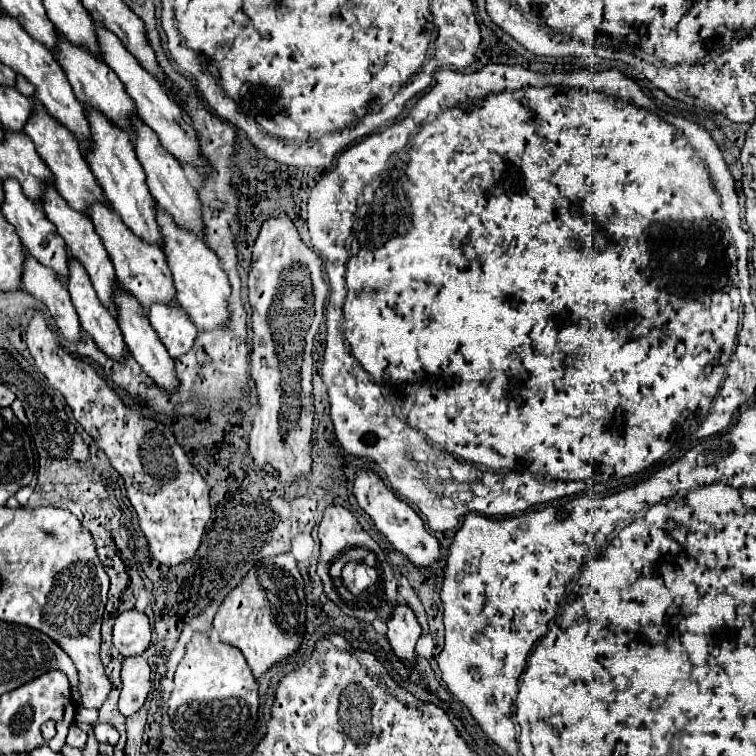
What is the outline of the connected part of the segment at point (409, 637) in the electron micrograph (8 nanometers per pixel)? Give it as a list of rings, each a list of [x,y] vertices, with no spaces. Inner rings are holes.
[[[397,605],[391,619],[387,621],[387,627],[389,627],[387,639],[389,639],[397,659],[409,669],[417,667],[415,645],[417,645],[417,639],[421,637],[421,627],[419,627],[413,611],[407,605]]]

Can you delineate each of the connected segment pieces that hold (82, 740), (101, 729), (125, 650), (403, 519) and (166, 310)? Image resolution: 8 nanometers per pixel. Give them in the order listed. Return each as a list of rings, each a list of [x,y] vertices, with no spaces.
[[[77,725],[69,727],[69,735],[67,735],[67,745],[77,747],[77,749],[85,749],[87,745],[87,733],[83,733]]]
[[[97,723],[97,725],[93,727],[93,731],[95,731],[97,741],[101,741],[101,743],[111,743],[111,745],[115,745],[115,743],[119,741],[119,733],[117,733],[117,729],[113,729],[113,725]]]
[[[135,609],[123,611],[113,625],[113,645],[123,657],[143,655],[151,643],[149,619]]]
[[[359,469],[357,471],[357,479],[355,479],[355,497],[359,507],[373,519],[373,523],[377,525],[377,529],[391,541],[391,545],[403,553],[415,567],[421,569],[429,569],[431,565],[437,563],[439,555],[441,555],[441,543],[437,541],[437,537],[433,537],[427,529],[423,519],[399,497],[395,497],[395,493],[385,487],[385,483],[367,469]]]
[[[177,303],[153,305],[149,309],[149,321],[173,359],[185,355],[193,347],[199,333],[189,321],[189,315]]]

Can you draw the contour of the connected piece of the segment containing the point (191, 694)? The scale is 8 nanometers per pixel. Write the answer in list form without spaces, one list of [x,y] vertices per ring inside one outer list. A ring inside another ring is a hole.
[[[195,635],[175,671],[175,689],[169,697],[169,717],[179,737],[201,751],[231,751],[253,733],[257,711],[259,685],[241,651],[207,635]]]

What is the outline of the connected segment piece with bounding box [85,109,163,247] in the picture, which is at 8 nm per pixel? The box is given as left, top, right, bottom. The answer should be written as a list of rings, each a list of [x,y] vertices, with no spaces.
[[[89,109],[87,119],[91,123],[91,137],[93,137],[93,151],[87,151],[85,157],[89,161],[91,171],[97,177],[97,183],[101,185],[105,197],[109,199],[111,207],[123,223],[143,241],[155,243],[161,247],[161,227],[157,227],[157,201],[149,197],[149,189],[145,189],[145,171],[141,169],[141,163],[137,161],[137,155],[133,153],[133,141],[129,133],[115,129],[101,113]]]

